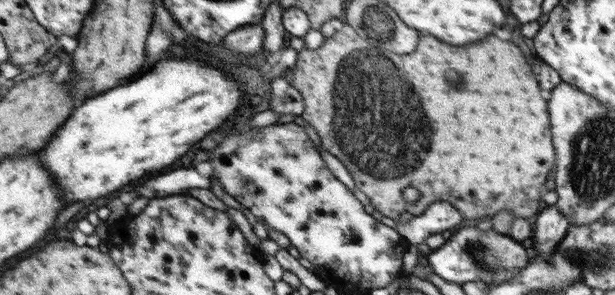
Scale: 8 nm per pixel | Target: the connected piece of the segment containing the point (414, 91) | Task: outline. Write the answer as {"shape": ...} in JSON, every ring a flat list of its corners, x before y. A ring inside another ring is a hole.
{"shape":[[345,26,342,31,335,32,330,38,324,39,324,42,316,49,302,49,298,52,296,63,291,68,292,81,288,83,301,94,303,98,302,118,316,131,321,146,334,156,338,156,338,154,348,156,348,160,352,164,343,164,343,166,349,172,355,188,365,194,373,208,379,210,382,217,392,219,397,218,401,212,409,212,412,216,418,216,437,200,445,200,468,219,492,217,500,210,508,210,514,218,532,219,532,214,538,212,538,188,546,182,546,174,552,170,554,148,550,144,550,128,548,128,550,122,548,122,546,102,542,100,542,96,538,92,538,84,536,84,534,74,532,74,530,66,526,64,522,52,518,52,518,48,512,42,498,40,496,36,486,36,482,42,478,40,478,44,466,44,466,46,450,46,450,44,444,44,444,42,432,38,432,36,422,36,418,40,416,50,408,56,396,56,390,52,382,54,378,50,380,50,378,46,359,38,355,34,354,28],[322,106,324,106,324,114,330,112,328,106,332,106,330,128,320,128],[406,186,412,186,422,194,414,204,404,202,400,196,400,190]]}

